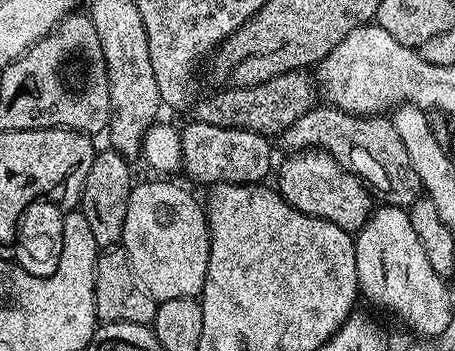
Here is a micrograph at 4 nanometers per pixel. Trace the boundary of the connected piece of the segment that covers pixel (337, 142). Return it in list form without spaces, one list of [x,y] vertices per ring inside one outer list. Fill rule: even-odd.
[[[316,105],[281,131],[280,139],[290,153],[311,149],[327,151],[331,159],[369,184],[377,194],[379,191],[387,195],[393,206],[408,209],[423,194],[422,182],[416,177],[416,169],[412,169],[412,161],[408,161],[404,141],[396,133],[393,118],[385,114],[353,115],[339,107]]]

